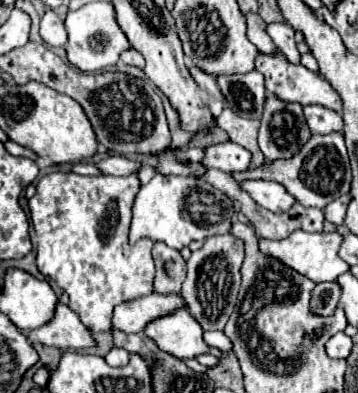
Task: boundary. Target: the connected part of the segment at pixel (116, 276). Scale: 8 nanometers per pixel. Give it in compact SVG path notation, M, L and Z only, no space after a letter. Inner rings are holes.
M52 172L38 182L36 194L30 200L32 224L38 236L36 266L46 278L52 278L70 296L70 302L68 302L70 310L76 310L84 326L92 332L104 332L112 328L114 306L136 300L154 290L154 260L152 260L154 242L148 238L142 238L134 246L128 244L132 204L138 190L140 190L140 182L136 174L80 176L72 172L70 174Z

